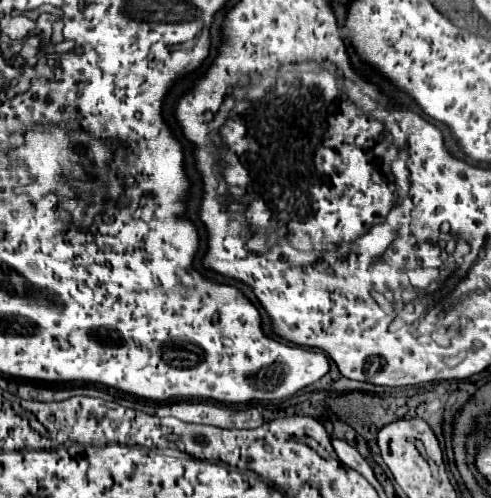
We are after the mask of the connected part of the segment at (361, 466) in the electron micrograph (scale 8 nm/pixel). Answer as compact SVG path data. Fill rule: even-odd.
M333 440L331 444L333 444L335 454L339 456L339 460L341 460L343 464L347 464L349 468L361 472L367 480L375 480L371 466L365 462L365 458L363 458L363 456L361 456L353 446L349 446L345 440Z

